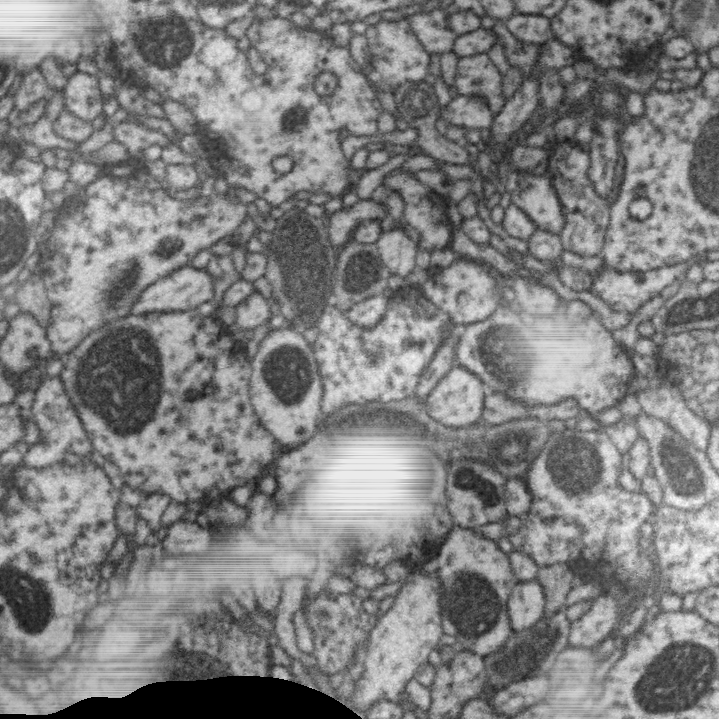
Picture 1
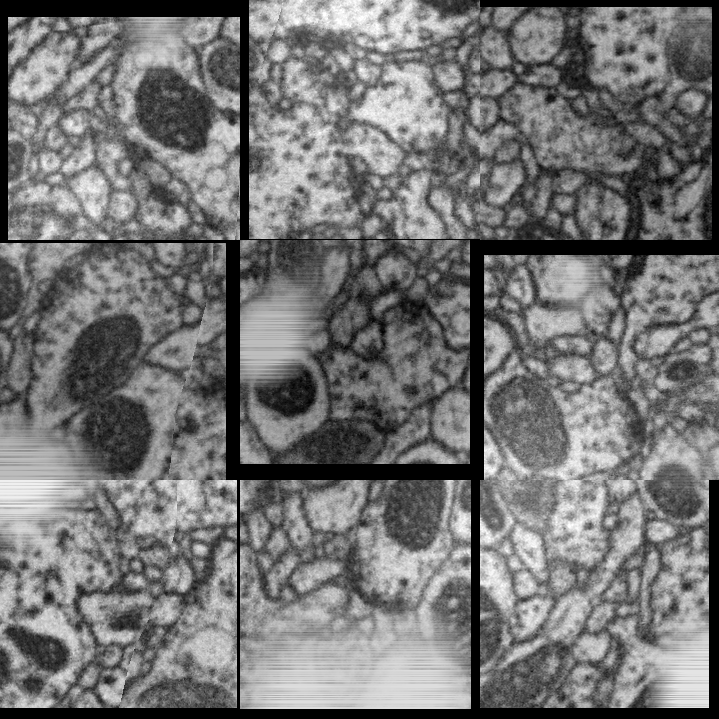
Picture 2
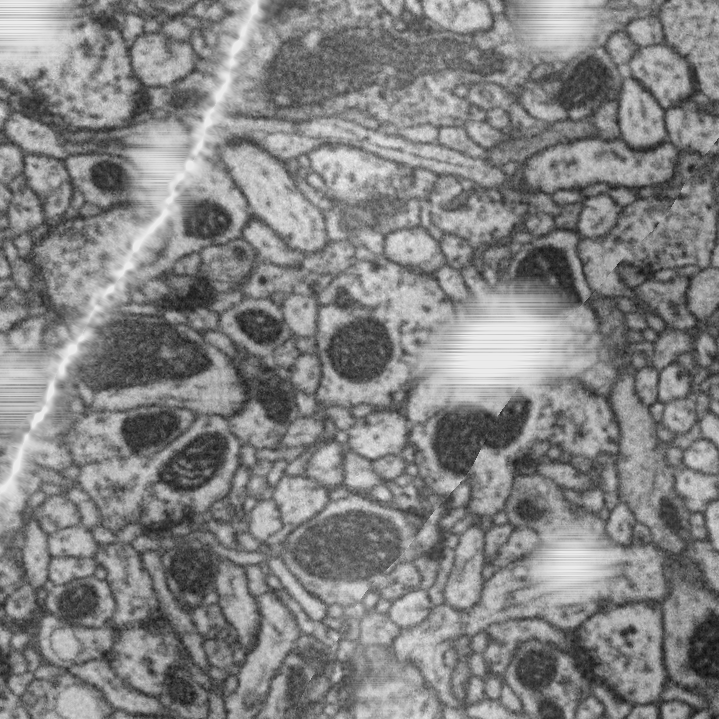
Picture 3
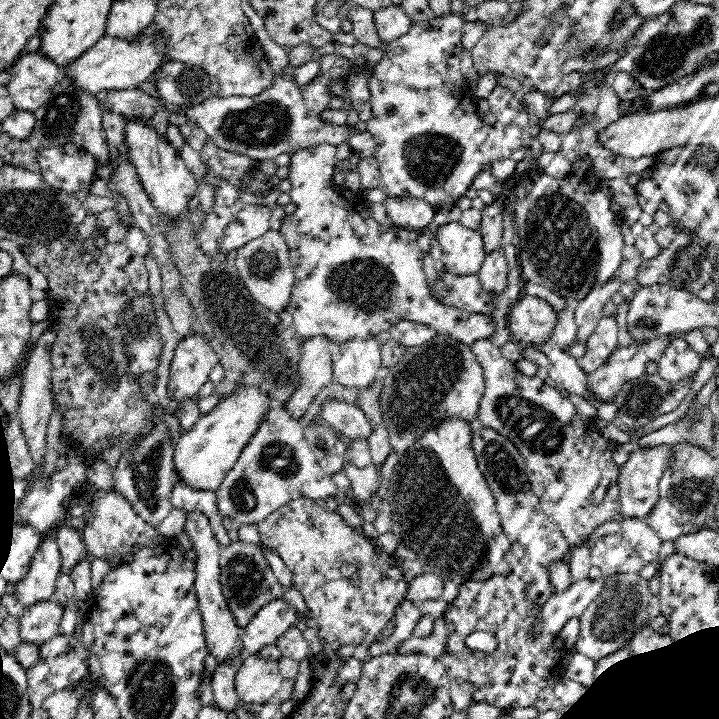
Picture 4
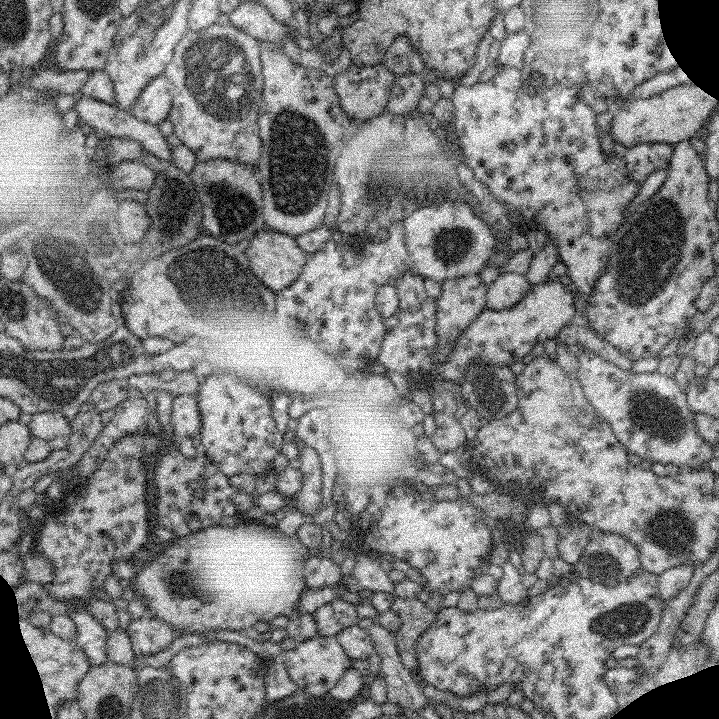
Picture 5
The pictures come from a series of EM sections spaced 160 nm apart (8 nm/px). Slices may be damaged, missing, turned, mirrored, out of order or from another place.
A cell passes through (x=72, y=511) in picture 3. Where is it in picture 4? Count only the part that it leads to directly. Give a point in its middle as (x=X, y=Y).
(x=612, y=554)

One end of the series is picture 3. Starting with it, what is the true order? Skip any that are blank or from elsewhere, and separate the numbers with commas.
3, 4, 5, 2, 1

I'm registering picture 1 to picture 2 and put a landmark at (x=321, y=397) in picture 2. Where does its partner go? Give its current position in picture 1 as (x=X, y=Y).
(x=320, y=373)

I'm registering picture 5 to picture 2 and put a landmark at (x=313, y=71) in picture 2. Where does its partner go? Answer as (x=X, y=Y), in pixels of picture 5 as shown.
(x=535, y=561)

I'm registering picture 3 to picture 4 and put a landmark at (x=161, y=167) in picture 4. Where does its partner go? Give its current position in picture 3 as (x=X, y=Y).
(x=532, y=174)

